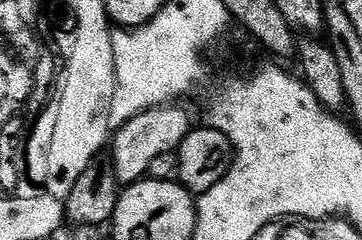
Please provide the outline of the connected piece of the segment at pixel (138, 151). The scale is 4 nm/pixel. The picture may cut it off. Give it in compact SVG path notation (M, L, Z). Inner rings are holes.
M180 104L157 106L154 110L142 110L134 120L119 127L110 138L110 165L116 173L116 180L121 184L139 182L147 175L150 160L158 156L173 153L182 144L182 140L193 129L194 122L188 119Z

